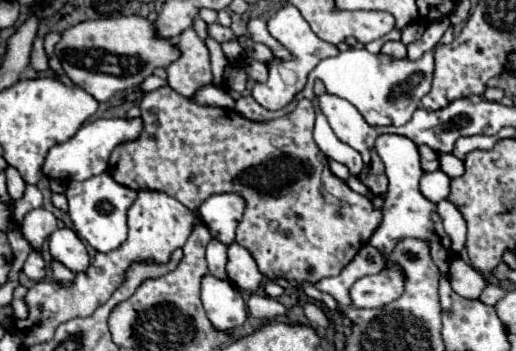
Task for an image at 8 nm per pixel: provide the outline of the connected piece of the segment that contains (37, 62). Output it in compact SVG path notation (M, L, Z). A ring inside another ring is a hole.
M37 37L35 43L33 43L33 51L31 51L31 67L37 71L37 73L43 73L47 71L47 55L45 55L45 49L43 49L43 41Z

